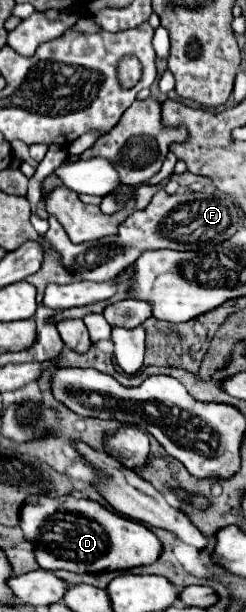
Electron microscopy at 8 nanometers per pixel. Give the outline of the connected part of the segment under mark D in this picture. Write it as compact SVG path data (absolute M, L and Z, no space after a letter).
M28 495L20 511L20 527L26 541L34 545L36 563L46 571L126 571L154 563L162 551L158 537L142 523L112 513L98 501L78 499L74 495Z

